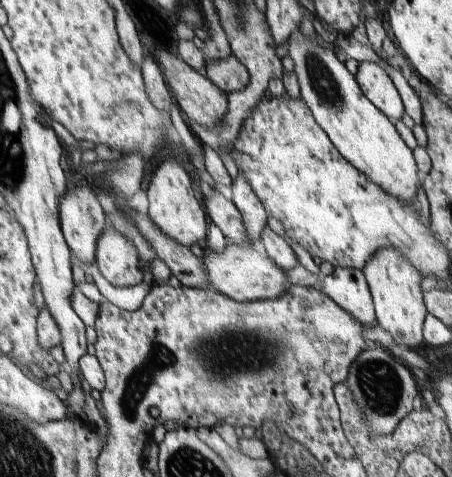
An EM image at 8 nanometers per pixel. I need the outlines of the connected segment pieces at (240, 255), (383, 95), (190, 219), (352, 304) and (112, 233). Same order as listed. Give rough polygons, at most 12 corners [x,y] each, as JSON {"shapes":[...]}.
{"shapes":[[[252,245],[204,246],[211,288],[236,302],[272,300],[284,269]],[[361,61],[355,77],[363,93],[393,123],[405,108],[377,62]],[[175,160],[151,177],[147,214],[168,238],[190,247],[206,216]],[[336,267],[324,294],[362,324],[375,322],[363,270]],[[107,225],[95,263],[118,287],[143,282],[144,262],[124,234]]]}

